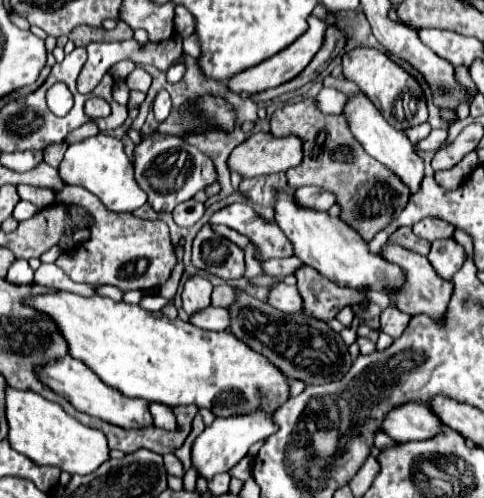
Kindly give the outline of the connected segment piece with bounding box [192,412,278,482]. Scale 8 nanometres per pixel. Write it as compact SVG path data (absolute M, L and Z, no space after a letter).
M252 412L246 416L230 416L230 418L216 418L212 426L208 426L192 446L192 468L198 472L200 478L212 480L216 474L230 472L232 466L236 466L248 452L248 448L254 442L266 440L270 434L274 434L278 426L272 422L272 416L266 416L264 412Z

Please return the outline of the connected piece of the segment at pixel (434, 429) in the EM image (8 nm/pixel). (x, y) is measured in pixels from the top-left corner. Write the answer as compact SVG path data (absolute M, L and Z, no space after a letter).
M420 402L404 404L402 408L394 408L384 418L382 430L398 440L398 442L412 442L412 440L430 440L444 428L442 420L432 412L430 406Z

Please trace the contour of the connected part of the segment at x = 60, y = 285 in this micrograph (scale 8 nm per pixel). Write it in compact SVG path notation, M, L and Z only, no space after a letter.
M42 264L34 272L34 284L56 288L56 290L66 290L66 292L76 292L76 294L82 294L82 296L96 296L92 286L72 282L56 264Z

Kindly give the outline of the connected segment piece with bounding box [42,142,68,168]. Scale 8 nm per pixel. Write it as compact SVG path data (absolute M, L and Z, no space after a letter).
M62 142L62 144L52 144L50 148L44 148L44 162L46 164L50 164L50 166L58 166L60 164L60 160L62 160L62 156L64 156L64 152L66 152L66 142Z

